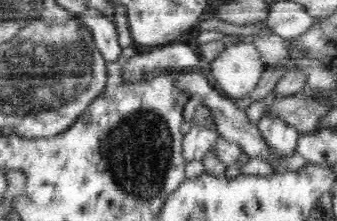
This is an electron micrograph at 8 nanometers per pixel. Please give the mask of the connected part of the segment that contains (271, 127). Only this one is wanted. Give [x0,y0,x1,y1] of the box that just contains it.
[258,115,301,154]

